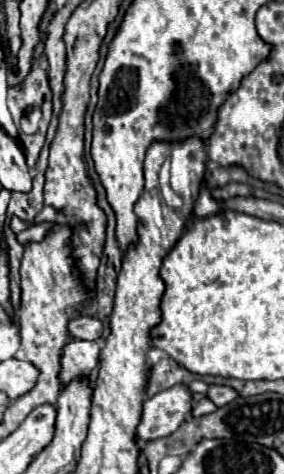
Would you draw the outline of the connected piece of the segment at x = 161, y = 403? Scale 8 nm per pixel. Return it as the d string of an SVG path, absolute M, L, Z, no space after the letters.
M183 384L177 386L177 388L163 390L163 392L155 394L153 398L147 398L143 402L141 420L139 420L137 430L135 430L137 440L157 440L157 438L173 434L183 424L183 420L187 418L189 412L191 412L191 394L189 394L187 386L183 386Z

